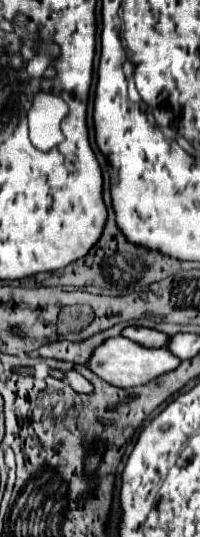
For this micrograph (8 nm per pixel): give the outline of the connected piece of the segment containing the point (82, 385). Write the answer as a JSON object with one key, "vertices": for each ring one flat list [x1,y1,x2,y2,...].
{"vertices":[[69,370,69,372,65,372,65,380,69,382,69,386,73,388,73,390,77,390,77,392,85,392,85,394,89,394,91,390,93,390,93,386,81,376,81,374,77,374,75,370]]}

